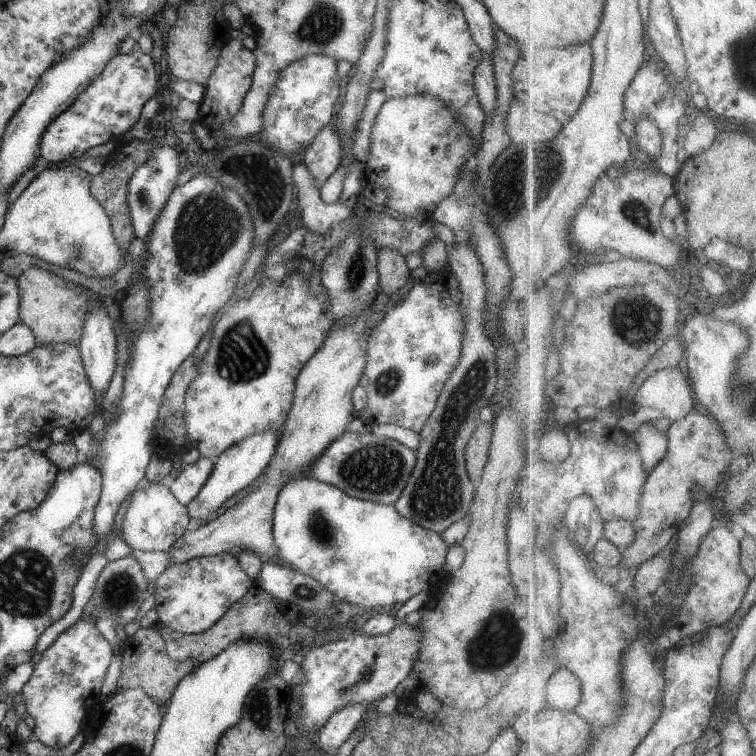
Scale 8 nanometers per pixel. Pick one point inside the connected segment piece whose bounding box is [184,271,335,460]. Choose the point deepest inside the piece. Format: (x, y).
(246, 382)

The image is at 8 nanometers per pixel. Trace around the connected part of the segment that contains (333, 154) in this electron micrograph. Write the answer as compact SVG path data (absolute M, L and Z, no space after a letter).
M326 126L318 132L310 146L306 148L303 163L319 189L341 165L343 160L341 150L339 138L331 126Z

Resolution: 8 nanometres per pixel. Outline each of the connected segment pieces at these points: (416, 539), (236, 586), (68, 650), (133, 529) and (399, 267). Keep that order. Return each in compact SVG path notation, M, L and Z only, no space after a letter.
M308 476L298 477L287 482L278 492L276 504L273 510L273 537L278 547L276 562L284 564L288 567L292 567L294 570L317 580L327 591L333 593L338 599L349 602L351 605L363 608L371 611L391 610L393 611L397 606L409 601L415 594L422 591L431 591L438 580L440 580L440 569L444 567L445 556L449 548L448 544L444 542L444 539L437 533L423 526L414 524L411 520L403 517L396 509L394 505L383 505L364 499L357 499L346 494L343 490L326 484L316 479L311 479Z
M222 553L175 564L159 574L156 580L157 617L160 622L179 633L203 633L214 626L230 606L237 603L254 584L251 576L230 553Z
M80 618L65 631L62 631L45 651L42 658L34 665L32 676L21 688L27 713L35 720L34 736L48 748L61 749L69 747L72 739L81 732L80 724L83 723L89 709L98 705L100 686L104 680L105 672L112 662L112 645L97 629L93 621Z
M166 482L152 483L146 487L138 487L131 494L131 501L125 512L123 529L120 534L132 550L164 550L164 552L168 552L172 544L191 529L192 524L187 505L178 502Z
M384 247L377 252L380 292L390 298L412 280L405 256L394 249Z

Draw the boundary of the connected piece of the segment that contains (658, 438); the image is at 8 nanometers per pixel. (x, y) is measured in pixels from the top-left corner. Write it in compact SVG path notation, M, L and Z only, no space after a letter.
M644 423L633 437L638 441L646 466L651 472L669 455L669 433L658 430L654 424Z

